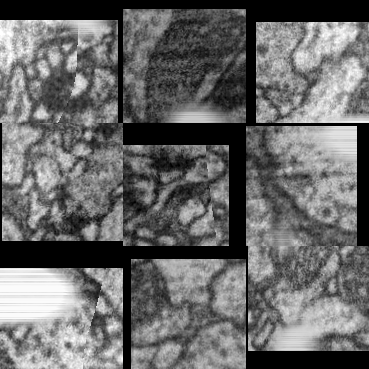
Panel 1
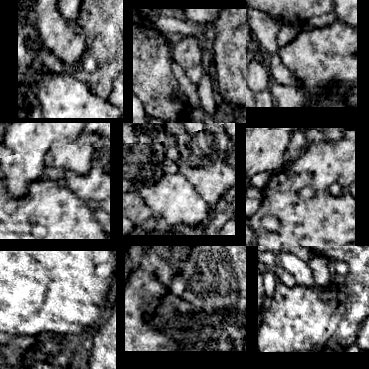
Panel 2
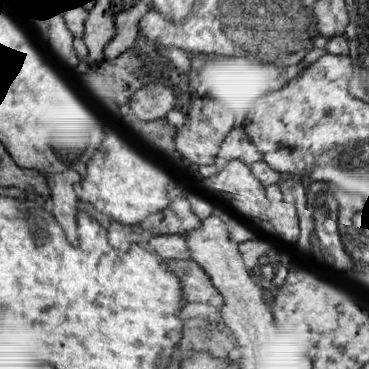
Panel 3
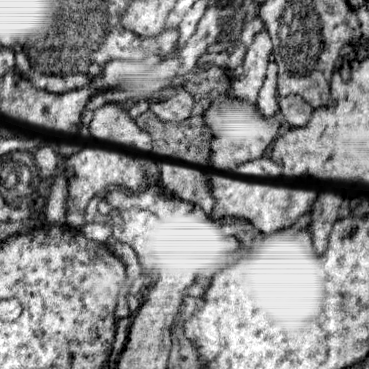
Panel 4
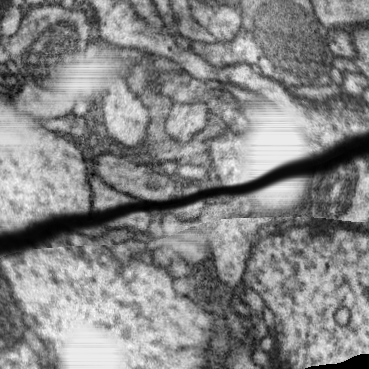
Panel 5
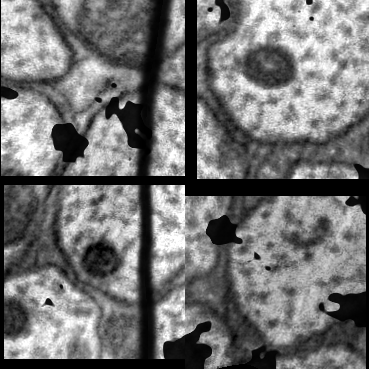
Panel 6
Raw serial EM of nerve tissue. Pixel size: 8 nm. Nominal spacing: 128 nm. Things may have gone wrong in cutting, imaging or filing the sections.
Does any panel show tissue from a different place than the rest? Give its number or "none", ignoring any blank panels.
6

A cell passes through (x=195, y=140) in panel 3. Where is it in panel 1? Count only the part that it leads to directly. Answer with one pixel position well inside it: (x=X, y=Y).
(x=6, y=164)

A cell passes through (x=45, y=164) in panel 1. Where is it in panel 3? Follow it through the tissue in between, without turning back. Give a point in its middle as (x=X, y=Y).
(x=150, y=103)

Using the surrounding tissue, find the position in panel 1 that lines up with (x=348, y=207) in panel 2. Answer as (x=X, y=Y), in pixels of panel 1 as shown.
(x=22, y=333)

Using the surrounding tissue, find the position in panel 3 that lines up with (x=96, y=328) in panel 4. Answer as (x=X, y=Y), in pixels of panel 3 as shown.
(x=320, y=323)

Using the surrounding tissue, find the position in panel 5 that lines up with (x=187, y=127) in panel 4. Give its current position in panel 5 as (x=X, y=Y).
(x=168, y=134)

